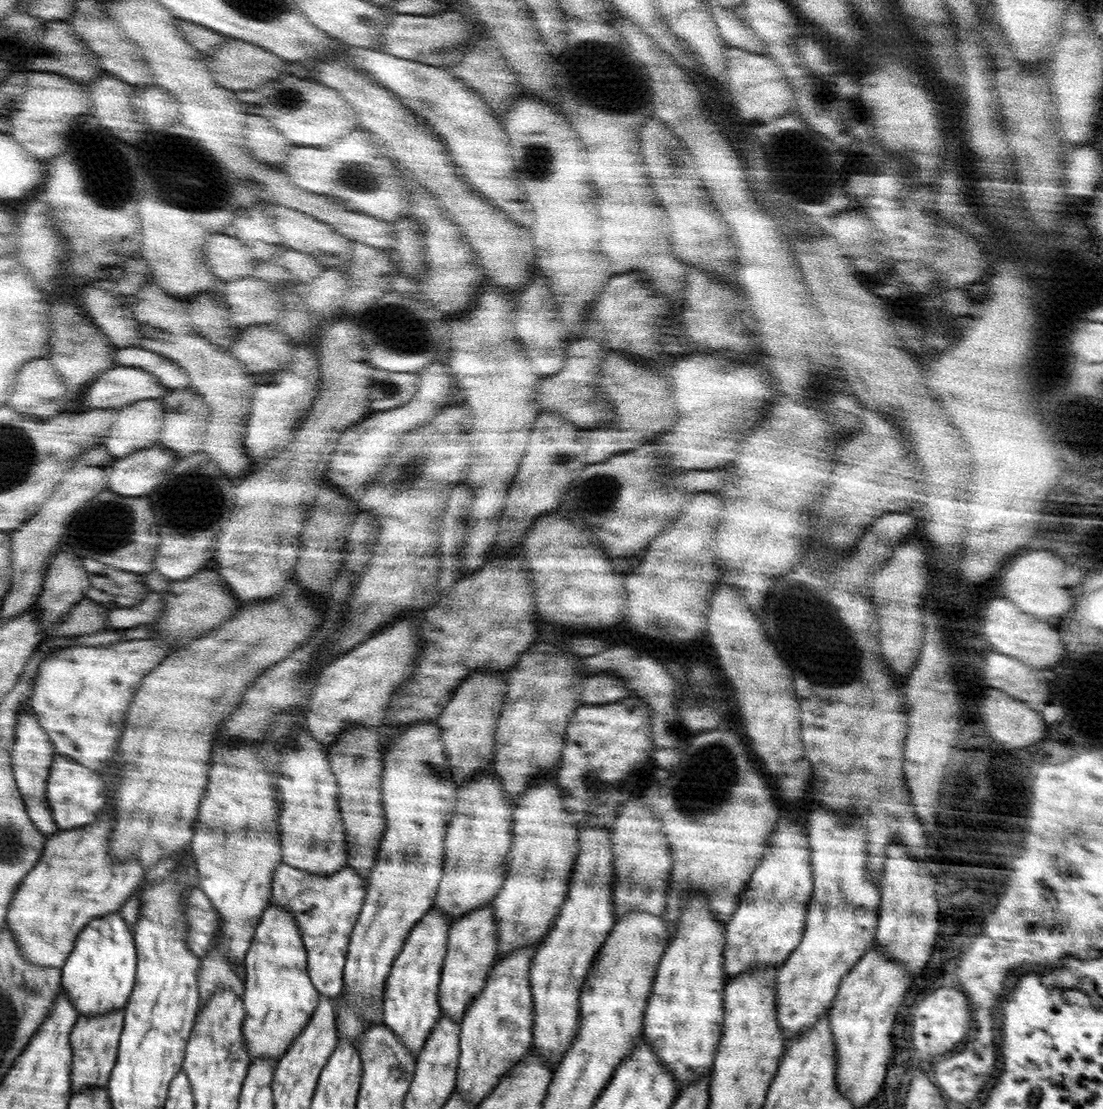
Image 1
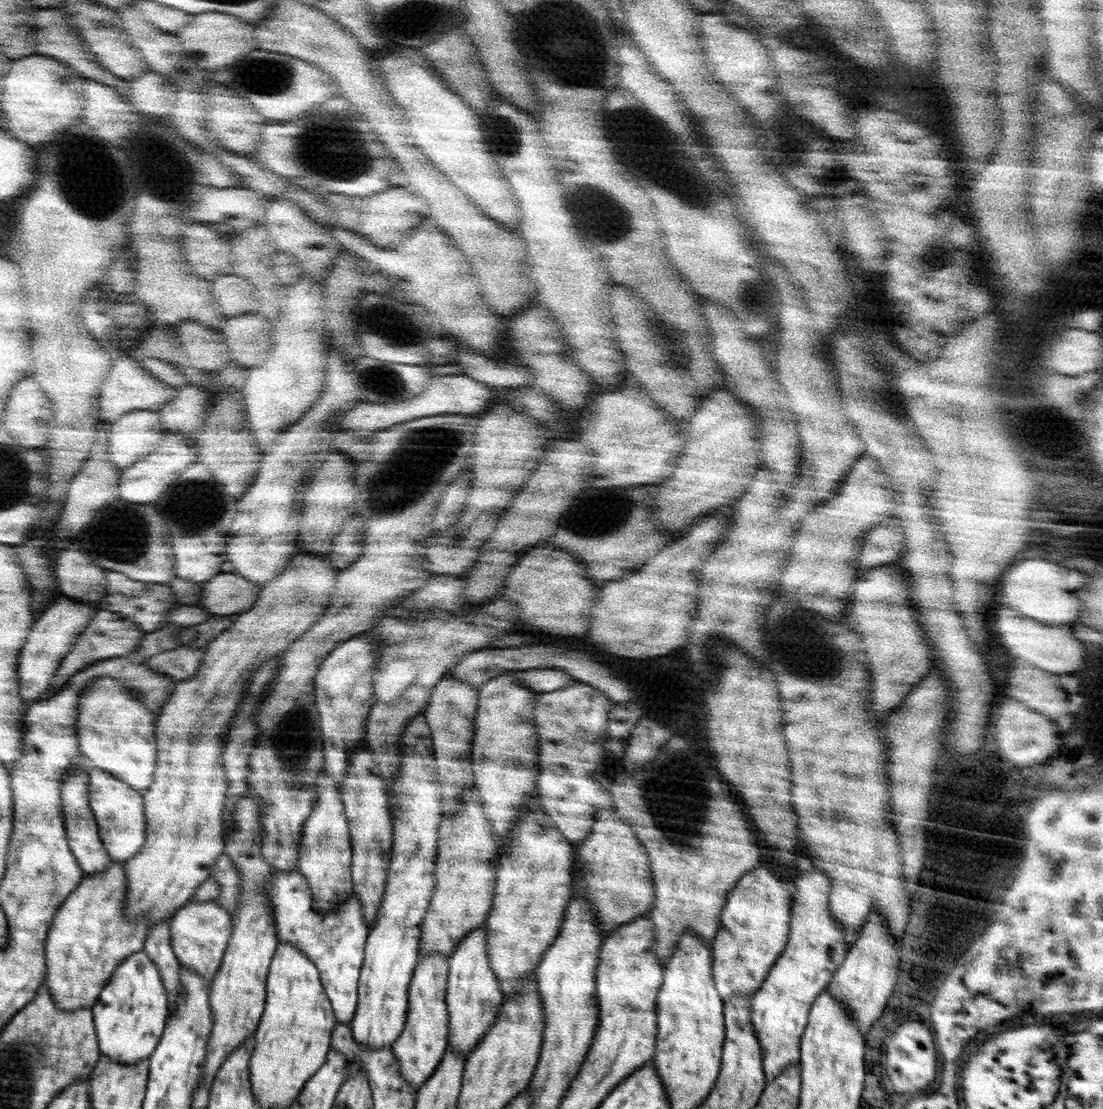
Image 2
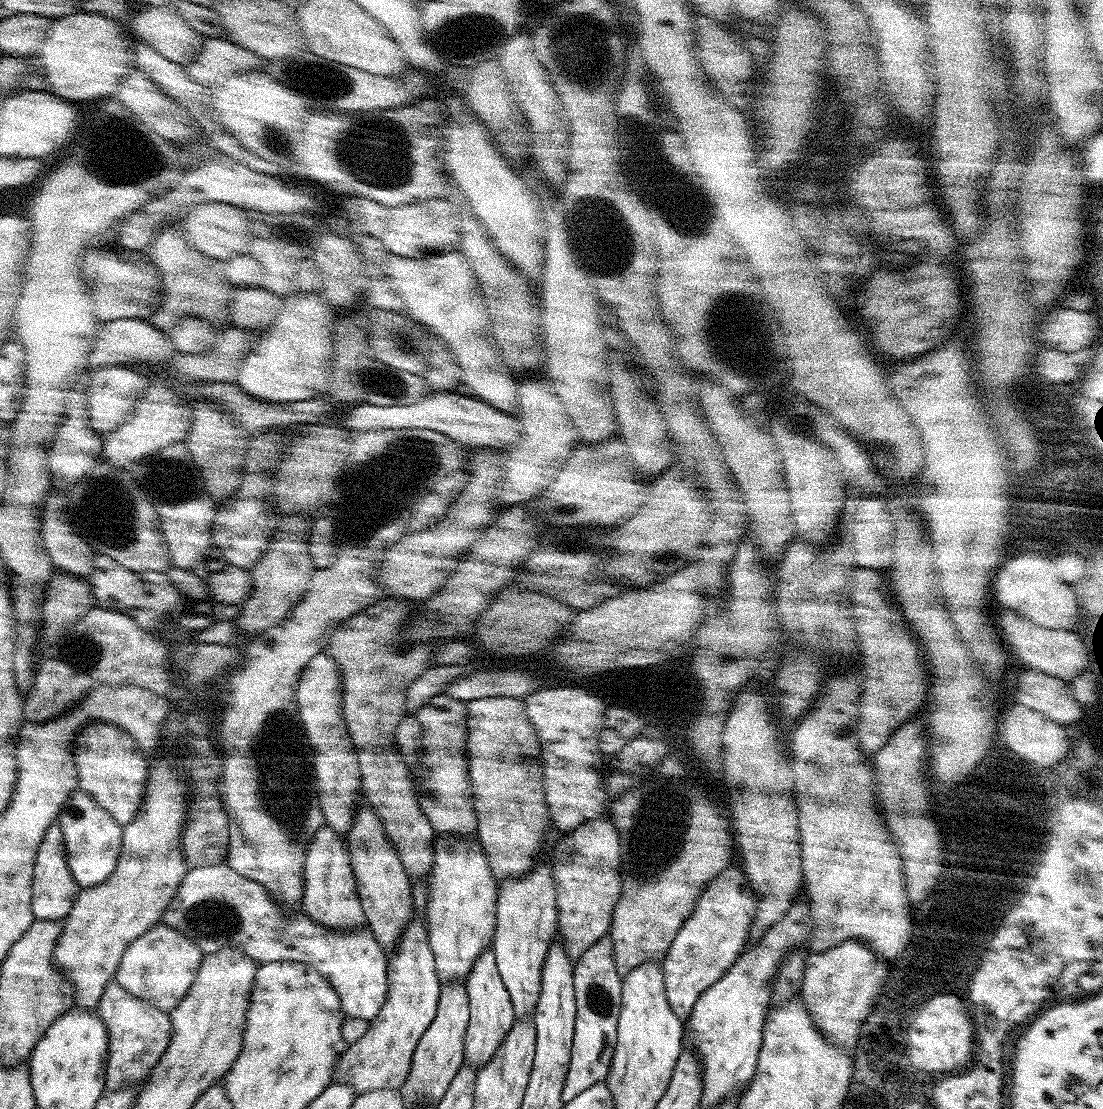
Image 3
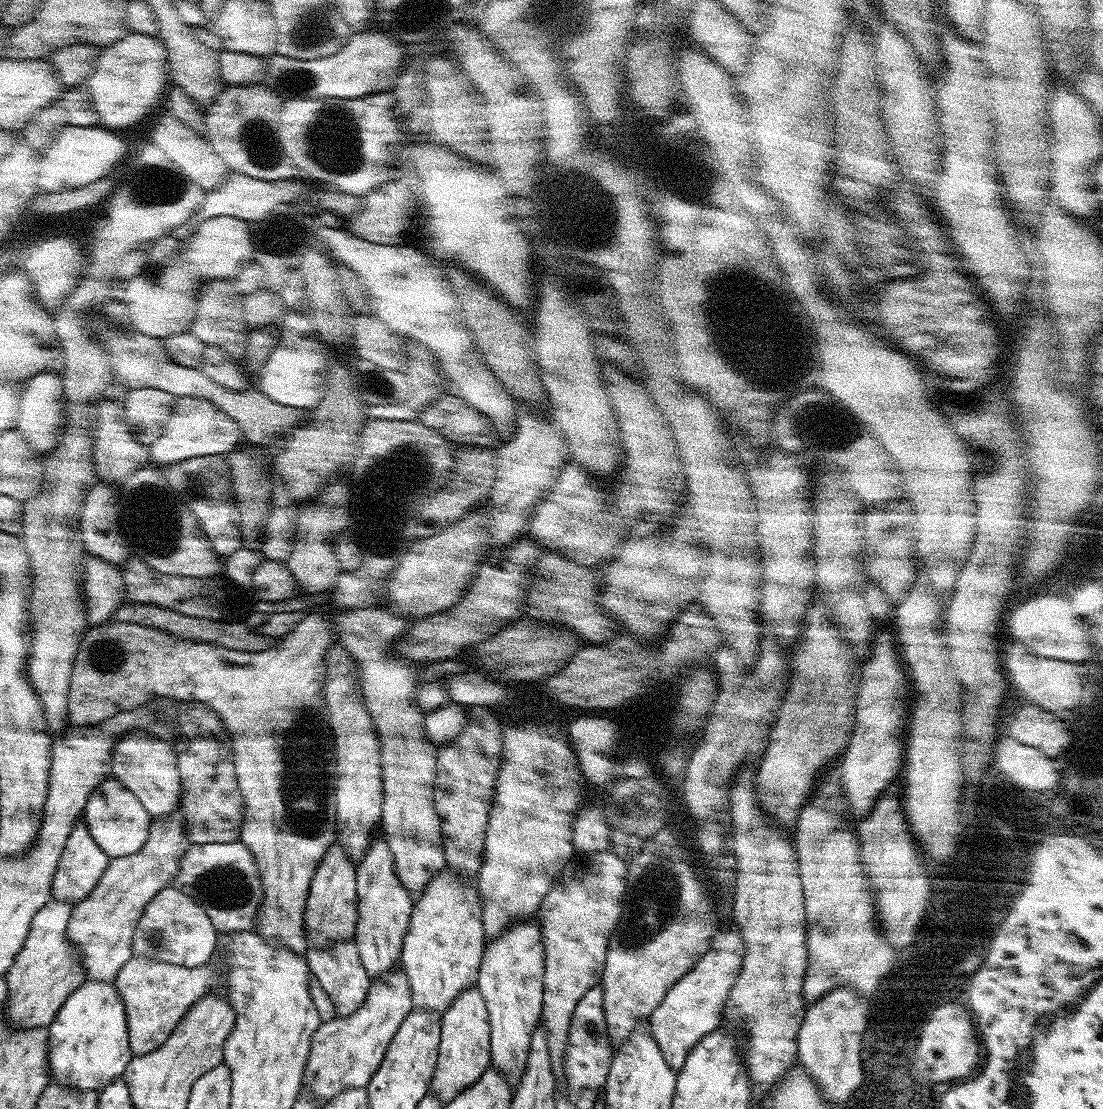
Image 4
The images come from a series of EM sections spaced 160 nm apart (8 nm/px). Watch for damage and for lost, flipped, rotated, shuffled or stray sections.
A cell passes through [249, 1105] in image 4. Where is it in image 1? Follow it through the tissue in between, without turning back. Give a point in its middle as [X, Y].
[279, 998]

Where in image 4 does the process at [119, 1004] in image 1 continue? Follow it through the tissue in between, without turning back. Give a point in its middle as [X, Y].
[90, 1047]

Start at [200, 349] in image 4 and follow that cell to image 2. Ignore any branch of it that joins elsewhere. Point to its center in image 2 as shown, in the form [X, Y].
[130, 388]

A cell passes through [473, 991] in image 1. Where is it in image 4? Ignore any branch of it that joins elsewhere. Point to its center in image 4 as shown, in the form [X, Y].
[466, 1049]

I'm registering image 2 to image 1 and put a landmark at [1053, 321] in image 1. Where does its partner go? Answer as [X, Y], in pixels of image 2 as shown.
[1031, 326]

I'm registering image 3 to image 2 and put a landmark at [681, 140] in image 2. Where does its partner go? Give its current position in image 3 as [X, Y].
[678, 145]

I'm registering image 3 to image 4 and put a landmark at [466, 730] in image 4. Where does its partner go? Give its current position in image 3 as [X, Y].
[436, 730]

